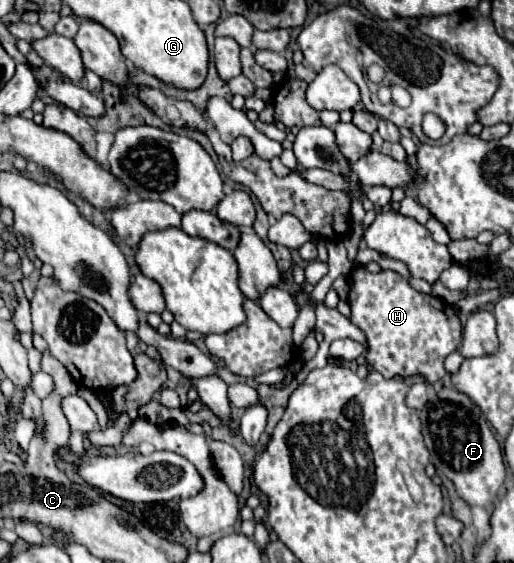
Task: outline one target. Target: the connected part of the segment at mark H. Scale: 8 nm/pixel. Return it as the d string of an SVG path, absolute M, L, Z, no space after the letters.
M359 266L353 270L349 286L349 320L367 336L365 360L369 368L383 374L383 378L421 376L429 386L447 374L443 360L455 352L461 342L461 322L451 304L447 306L447 302L437 296L413 290L409 282L393 270L371 274Z

